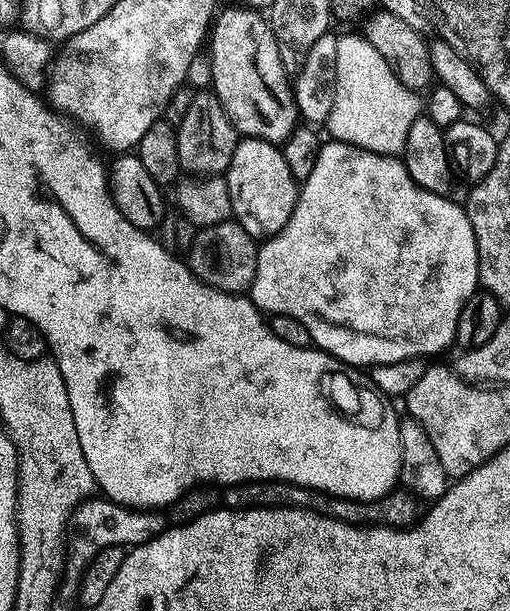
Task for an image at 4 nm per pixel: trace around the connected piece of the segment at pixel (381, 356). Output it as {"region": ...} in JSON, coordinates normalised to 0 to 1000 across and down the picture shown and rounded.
{"region":[[[643,229],[624,249],[624,264],[616,268],[616,282],[586,300],[576,347],[569,360],[533,390],[516,391],[502,411],[502,444],[490,486],[504,507],[520,516],[559,514],[576,517],[576,524],[592,524],[608,543],[614,561],[641,579],[671,589],[684,602],[727,602],[749,596],[773,596],[780,589],[863,579],[894,558],[898,517],[906,517],[906,504],[914,491],[931,481],[941,468],[941,440],[937,439],[937,406],[929,373],[918,358],[918,345],[900,329],[869,324],[835,308],[827,308],[804,288],[782,257],[759,252],[735,252],[724,245],[702,242],[694,236]]]}

